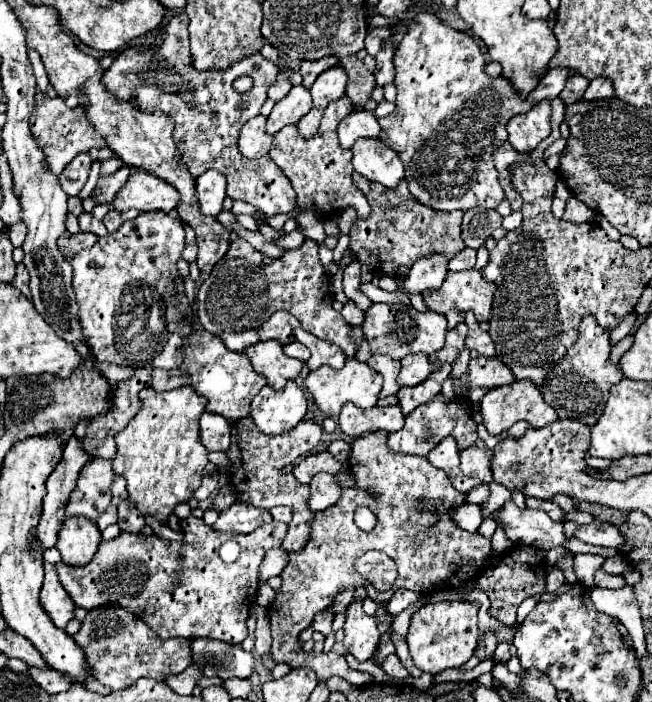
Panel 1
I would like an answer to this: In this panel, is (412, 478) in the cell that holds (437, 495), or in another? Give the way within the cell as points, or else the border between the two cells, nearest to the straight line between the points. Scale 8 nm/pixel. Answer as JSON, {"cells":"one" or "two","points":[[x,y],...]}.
{"cells":"one","points":[[425,488]]}

